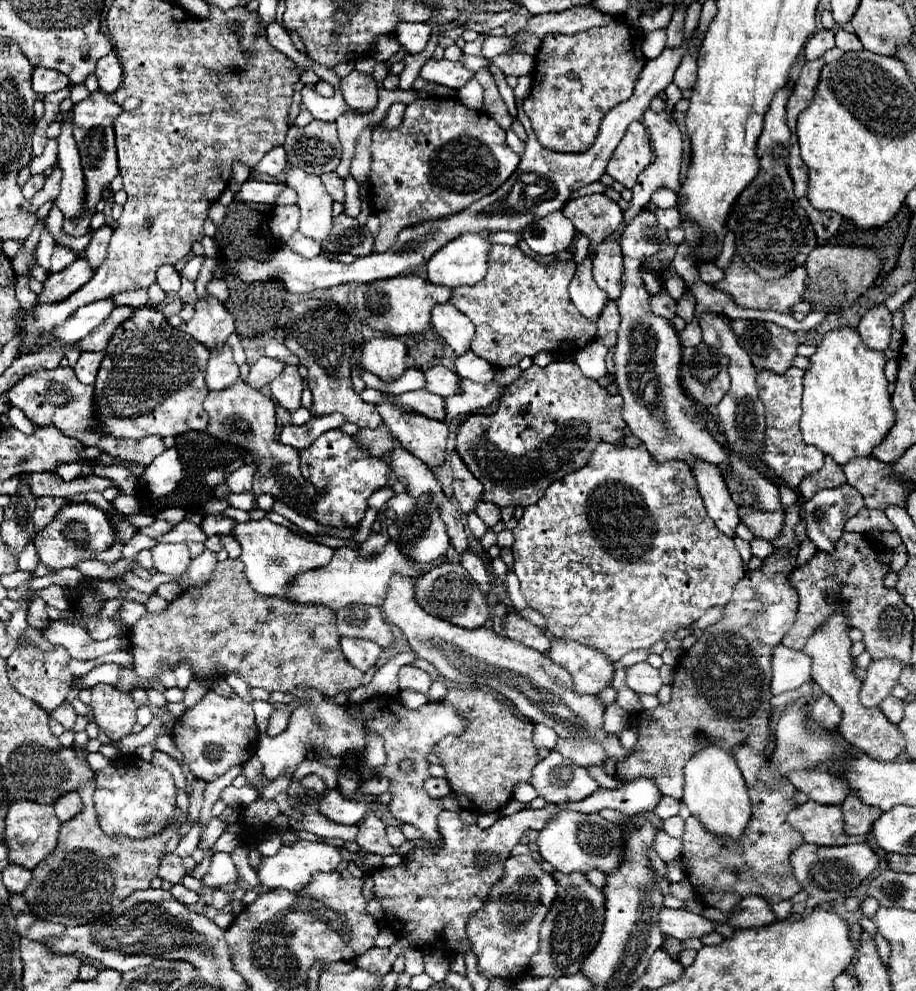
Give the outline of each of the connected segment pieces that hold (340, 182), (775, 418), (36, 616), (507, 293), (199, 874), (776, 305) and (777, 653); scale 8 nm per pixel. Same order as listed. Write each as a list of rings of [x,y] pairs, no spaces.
[[[334,171],[332,173],[324,173],[320,179],[322,179],[324,187],[328,189],[328,193],[332,195],[332,199],[342,203],[344,201],[344,179],[340,179]]]
[[[790,367],[784,375],[776,375],[774,371],[758,373],[758,387],[760,387],[758,393],[760,393],[760,401],[766,407],[766,421],[768,421],[768,455],[764,455],[762,459],[792,489],[800,485],[804,475],[818,471],[824,465],[824,453],[820,453],[812,445],[806,445],[800,435],[802,379],[804,379],[804,371],[796,367]]]
[[[42,599],[32,601],[32,607],[28,607],[28,625],[38,627],[38,629],[48,627],[48,615],[44,613],[44,607],[46,603]]]
[[[492,245],[488,253],[488,273],[482,281],[468,287],[456,287],[450,303],[476,325],[472,351],[496,369],[518,365],[522,357],[534,357],[540,351],[574,355],[594,341],[596,323],[580,315],[568,295],[568,285],[576,273],[574,261],[540,265],[516,245]]]
[[[211,850],[204,851],[204,858],[198,865],[196,865],[196,869],[192,869],[188,875],[192,875],[192,877],[196,877],[196,879],[202,879],[206,873],[208,873],[210,865],[211,865],[212,857]]]
[[[734,253],[732,263],[726,267],[726,277],[714,285],[718,291],[730,295],[734,303],[742,309],[760,309],[760,311],[778,311],[778,313],[792,313],[792,307],[802,301],[802,293],[806,287],[806,267],[794,267],[784,279],[760,279],[756,271],[752,271],[740,253]]]
[[[782,643],[776,645],[772,653],[772,695],[794,691],[806,681],[810,681],[810,657]]]

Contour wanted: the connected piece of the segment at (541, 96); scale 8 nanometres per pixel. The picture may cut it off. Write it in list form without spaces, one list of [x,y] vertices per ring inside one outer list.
[[[616,19],[604,27],[592,27],[582,33],[572,35],[560,35],[550,33],[542,41],[538,53],[536,53],[536,65],[532,73],[532,91],[524,99],[524,111],[532,121],[534,135],[538,137],[540,145],[558,153],[584,153],[592,147],[598,135],[598,125],[604,119],[604,115],[616,107],[618,103],[626,101],[632,95],[632,89],[636,85],[636,79],[640,79],[640,71],[644,69],[644,63],[648,61],[642,53],[642,41],[644,33],[626,19]]]

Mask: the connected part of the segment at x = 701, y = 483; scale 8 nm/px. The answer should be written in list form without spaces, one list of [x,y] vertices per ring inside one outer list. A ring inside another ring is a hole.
[[[696,459],[696,463],[692,463],[692,475],[696,479],[698,493],[706,503],[708,515],[714,519],[716,527],[724,535],[734,539],[736,525],[740,523],[738,505],[732,501],[718,467],[712,463],[704,463],[704,461]]]

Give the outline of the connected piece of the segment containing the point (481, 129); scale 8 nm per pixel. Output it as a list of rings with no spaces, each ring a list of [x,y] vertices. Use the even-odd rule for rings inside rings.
[[[426,97],[416,99],[408,105],[404,123],[398,129],[380,129],[374,127],[372,131],[372,193],[370,203],[374,213],[380,217],[380,229],[374,237],[374,249],[378,253],[388,251],[400,229],[428,221],[428,219],[442,219],[446,215],[458,213],[472,205],[474,201],[482,199],[496,191],[518,167],[520,157],[506,145],[504,129],[484,113],[472,111],[462,105],[456,97],[438,99]]]

